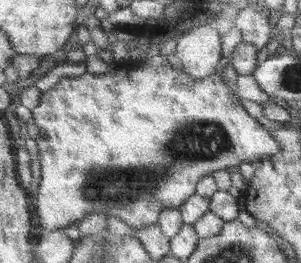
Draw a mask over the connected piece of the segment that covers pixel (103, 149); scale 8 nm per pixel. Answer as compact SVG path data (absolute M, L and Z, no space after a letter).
M162 54L144 59L142 66L131 70L117 67L109 73L85 72L64 77L41 95L40 106L33 110L33 122L39 129L36 143L41 164L36 211L44 231L63 231L72 224L78 225L91 212L118 218L133 231L143 229L158 223L164 209L179 209L197 193L201 178L284 150L278 138L246 112L234 85L224 81L219 72L197 79L174 67Z

